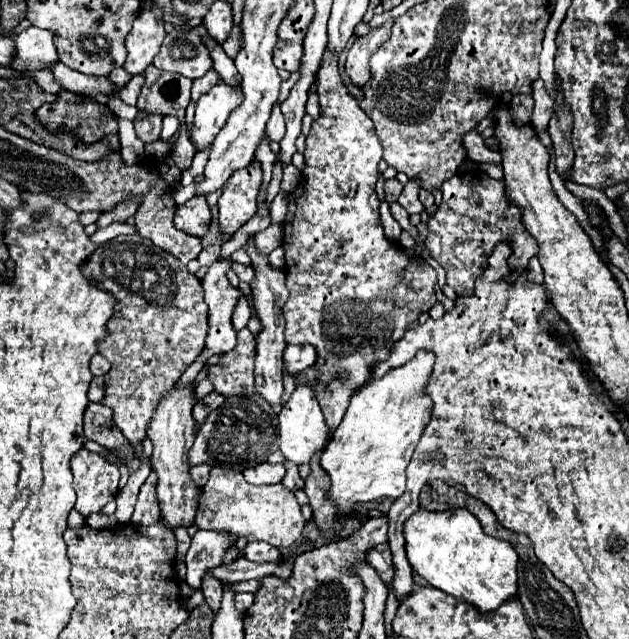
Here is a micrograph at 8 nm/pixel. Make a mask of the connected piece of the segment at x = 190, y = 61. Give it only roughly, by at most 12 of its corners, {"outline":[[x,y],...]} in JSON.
{"outline":[[203,25],[191,33],[167,33],[157,69],[189,79],[213,67],[201,41]]}

